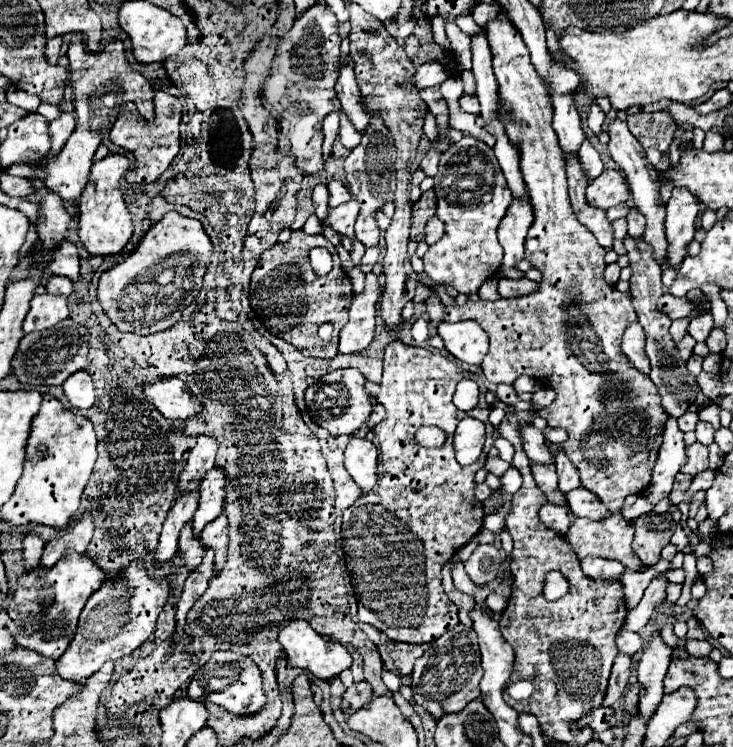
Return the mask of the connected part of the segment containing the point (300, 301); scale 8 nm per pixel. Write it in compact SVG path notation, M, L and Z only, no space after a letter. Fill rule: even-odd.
M288 242L277 243L261 255L258 267L250 279L250 307L254 309L254 315L264 315L258 319L272 335L292 343L302 355L332 359L338 349L338 333L348 323L348 309L352 301L350 277L342 271L337 252L331 253L334 257L332 271L326 277L320 277L314 275L310 267L306 243L294 243L294 247L290 247ZM322 323L334 325L334 335L330 341L322 341L318 337L318 327Z

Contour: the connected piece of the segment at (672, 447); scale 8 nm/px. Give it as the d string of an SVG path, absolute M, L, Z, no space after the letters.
M674 417L668 419L662 439L664 441L660 445L658 461L656 461L654 471L652 471L652 481L640 493L640 495L644 495L650 501L650 505L656 505L658 501L662 501L664 497L670 495L672 483L674 483L674 475L680 471L682 463L686 463L684 433L678 431Z

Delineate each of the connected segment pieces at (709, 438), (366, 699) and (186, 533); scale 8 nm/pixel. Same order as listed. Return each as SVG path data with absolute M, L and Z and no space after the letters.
M698 423L696 427L696 439L702 443L702 445L710 445L714 441L714 427L710 423Z
M366 681L354 683L354 685L348 687L346 693L342 695L340 709L342 709L342 713L352 715L354 711L358 711L358 709L362 709L364 705L368 705L368 703L372 701L372 697L374 697L374 691L372 691L372 687L370 687Z
M190 523L182 529L180 541L178 541L178 553L184 559L184 565L188 571L194 571L202 563L204 551L202 551L202 547L198 547L198 539L194 539L190 535Z

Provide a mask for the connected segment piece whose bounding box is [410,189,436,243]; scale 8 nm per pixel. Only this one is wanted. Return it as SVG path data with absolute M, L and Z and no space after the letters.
M430 189L420 197L420 201L412 205L412 233L410 233L412 241L420 243L424 239L424 225L434 215L436 215L436 195Z

